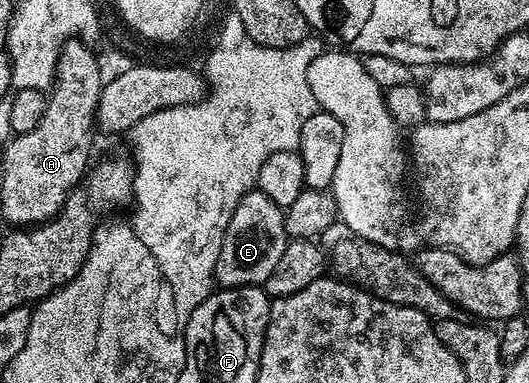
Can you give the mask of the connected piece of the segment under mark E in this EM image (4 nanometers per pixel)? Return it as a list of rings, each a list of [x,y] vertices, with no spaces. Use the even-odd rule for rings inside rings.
[[[257,188],[246,191],[246,195],[236,204],[236,212],[232,212],[232,220],[228,220],[228,228],[224,232],[224,240],[220,248],[220,256],[216,260],[214,281],[222,288],[237,288],[239,286],[262,286],[272,276],[280,256],[284,256],[288,237],[285,230],[285,216],[283,207],[276,204],[276,200],[268,200],[264,192]]]

